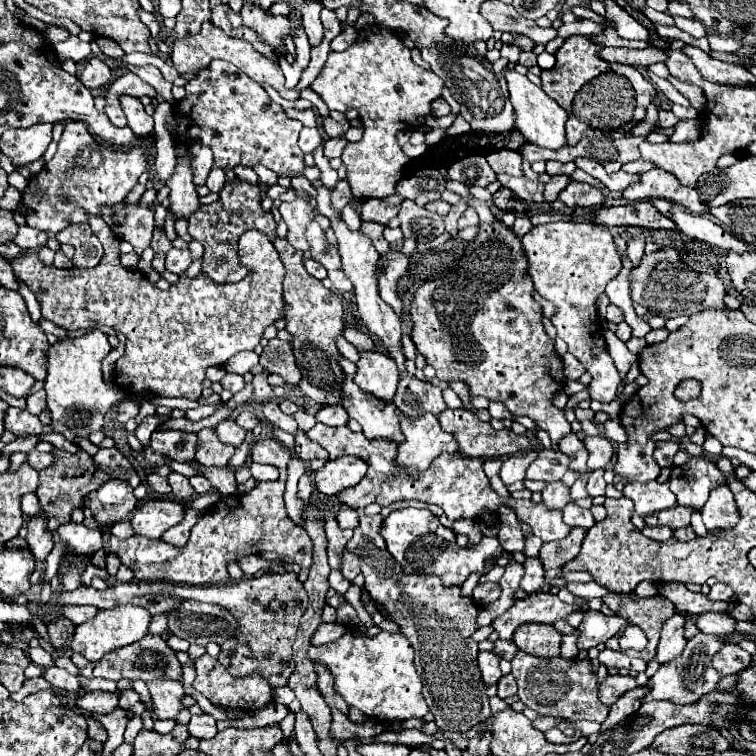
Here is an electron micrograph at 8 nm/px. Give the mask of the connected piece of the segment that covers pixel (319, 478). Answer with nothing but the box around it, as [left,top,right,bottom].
[315,456,367,496]

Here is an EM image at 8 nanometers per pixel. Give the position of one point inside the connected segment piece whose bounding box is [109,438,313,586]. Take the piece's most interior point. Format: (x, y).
(256, 522)

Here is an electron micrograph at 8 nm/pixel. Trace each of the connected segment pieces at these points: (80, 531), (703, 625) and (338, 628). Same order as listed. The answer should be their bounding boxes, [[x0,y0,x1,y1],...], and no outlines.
[[57,522,103,556],[681,612,735,634],[311,624,347,646]]

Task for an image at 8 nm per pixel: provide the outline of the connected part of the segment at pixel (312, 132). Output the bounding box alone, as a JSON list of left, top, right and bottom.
[299,128,323,154]

